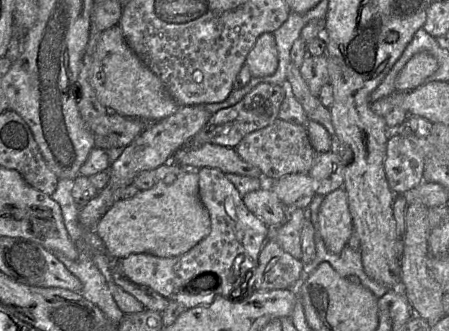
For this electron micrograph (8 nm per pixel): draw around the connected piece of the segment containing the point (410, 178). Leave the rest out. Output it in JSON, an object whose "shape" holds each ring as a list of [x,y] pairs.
{"shape":[[[390,134],[384,160],[385,175],[395,195],[403,194],[423,181],[424,155],[405,136]]]}

